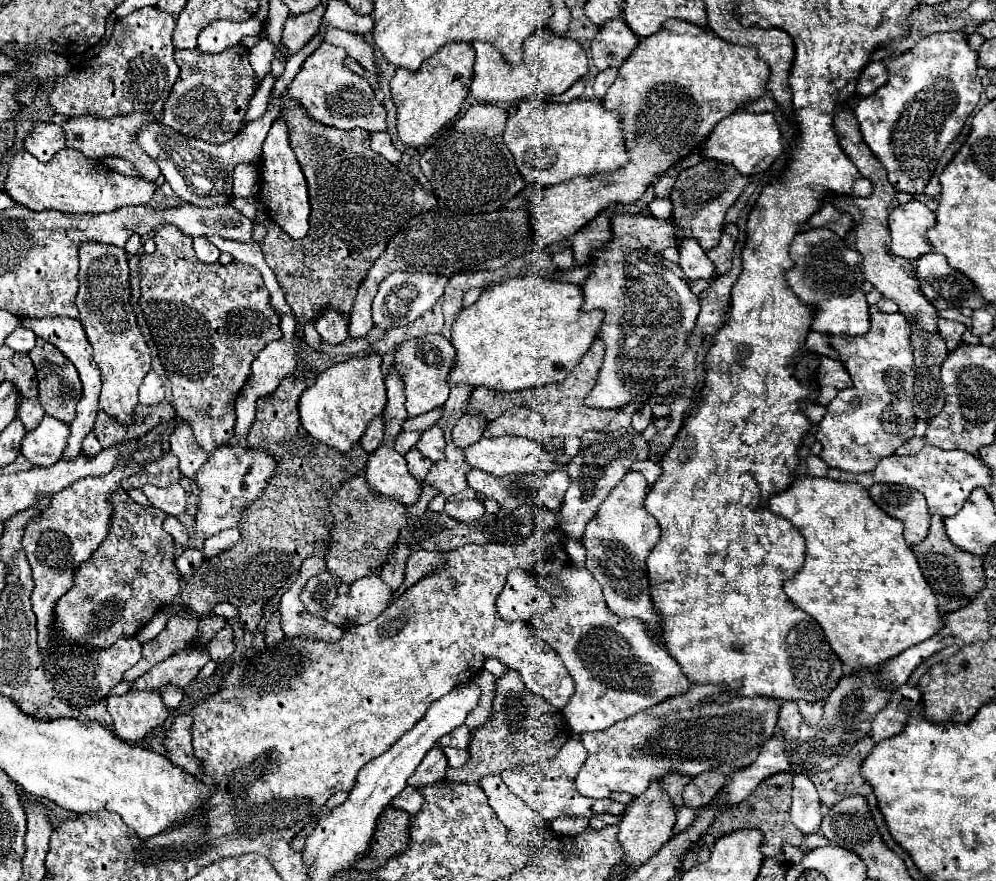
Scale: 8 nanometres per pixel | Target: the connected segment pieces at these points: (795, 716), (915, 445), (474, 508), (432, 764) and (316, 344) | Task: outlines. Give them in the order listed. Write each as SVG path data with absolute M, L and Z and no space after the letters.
M783 702L781 710L779 710L779 720L777 726L779 730L787 732L787 740L795 740L795 732L799 732L799 724L801 724L801 714L797 708L797 702Z
M915 436L911 442L899 446L899 448L895 450L895 454L901 454L901 456L905 456L905 454L917 454L923 446L925 446L925 438L917 438L917 436Z
M453 500L445 504L445 512L455 520L475 520L485 514L485 508L479 500Z
M435 746L431 748L431 752L427 752L427 756L421 760L421 764L417 766L417 770L409 781L416 781L413 786L427 786L435 784L439 780L445 778L445 770L447 770L447 758L443 756L443 752Z
M307 324L303 340L305 340L305 344L307 344L307 346L311 346L311 350L321 352L321 336L319 336L319 332L315 330L315 326L313 326L313 324Z

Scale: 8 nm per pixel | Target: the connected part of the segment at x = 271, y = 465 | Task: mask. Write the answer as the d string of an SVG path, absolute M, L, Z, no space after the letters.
M223 444L195 474L197 484L197 532L203 538L215 536L225 528L237 528L241 514L263 494L277 468L267 448L253 450L243 444Z

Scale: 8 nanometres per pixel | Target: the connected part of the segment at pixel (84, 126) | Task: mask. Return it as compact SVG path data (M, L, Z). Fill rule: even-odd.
M127 114L127 116L113 116L113 118L95 118L95 116L79 116L75 120L67 120L63 124L65 130L65 146L73 148L73 150L81 150L87 158L105 158L105 156L119 156L125 158L129 162L133 162L133 166L147 178L147 180L155 180L161 170L159 166L139 148L139 144L135 144L135 132L145 124L151 122L153 116L151 114Z

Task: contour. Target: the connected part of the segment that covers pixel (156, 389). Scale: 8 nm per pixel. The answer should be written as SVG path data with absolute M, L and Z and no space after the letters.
M149 372L139 386L139 402L145 406L151 406L151 404L159 404L163 400L165 400L163 382L159 380L159 376L155 372Z

